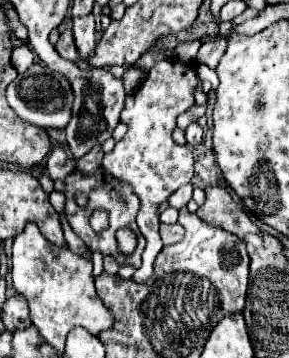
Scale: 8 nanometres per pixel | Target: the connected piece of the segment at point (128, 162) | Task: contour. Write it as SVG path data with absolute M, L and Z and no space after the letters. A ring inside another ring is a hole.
M182 59L158 61L148 71L142 85L134 93L126 95L126 105L122 109L120 121L128 125L128 133L124 135L122 141L116 143L114 151L104 155L102 159L104 171L108 171L118 181L128 183L140 199L140 211L136 221L148 243L142 253L142 265L134 273L134 281L138 283L144 283L152 275L152 263L160 253L160 249L164 247L158 235L160 221L156 207L162 201L166 201L178 187L188 183L194 173L192 149L188 145L176 145L172 133L176 129L176 117L188 111L192 105L196 105L194 93L198 83L200 83L198 67Z

